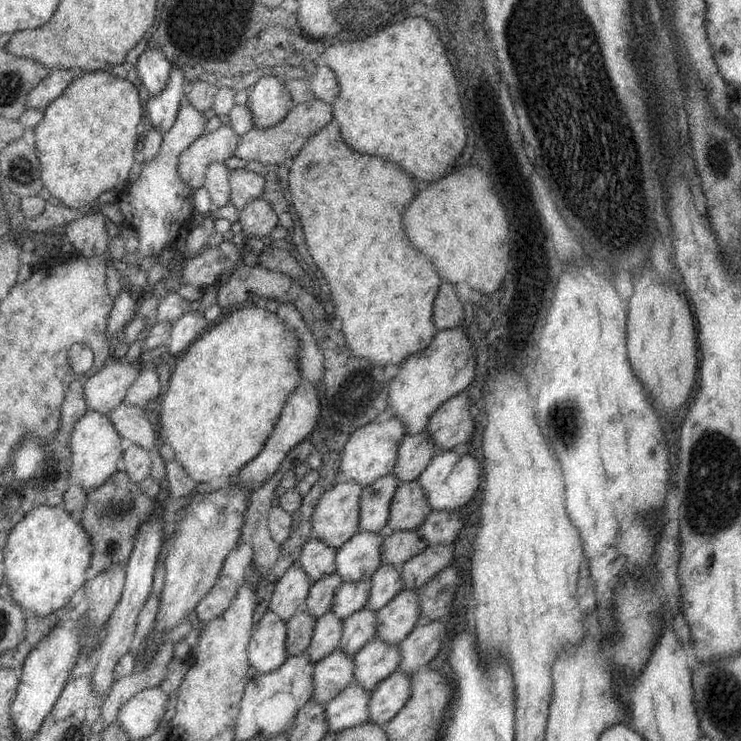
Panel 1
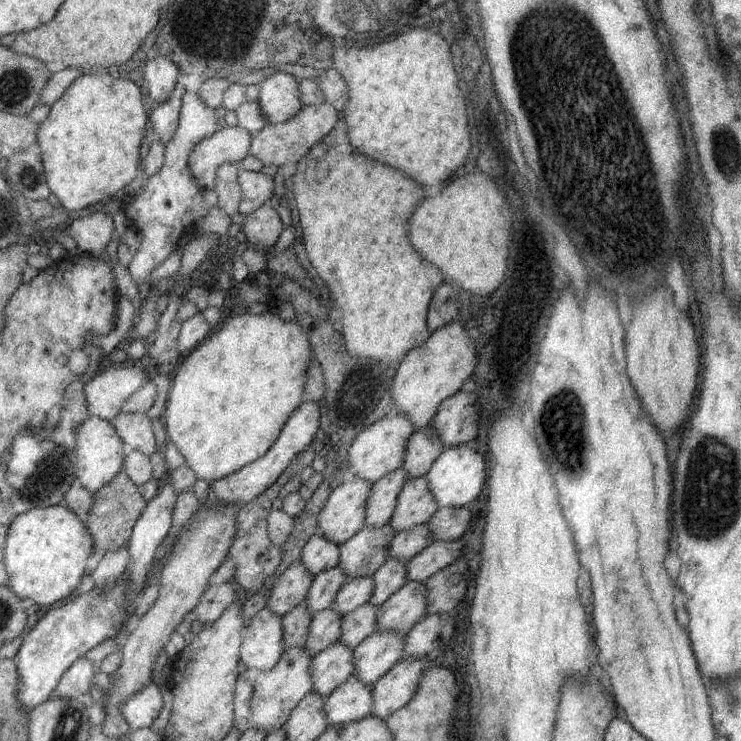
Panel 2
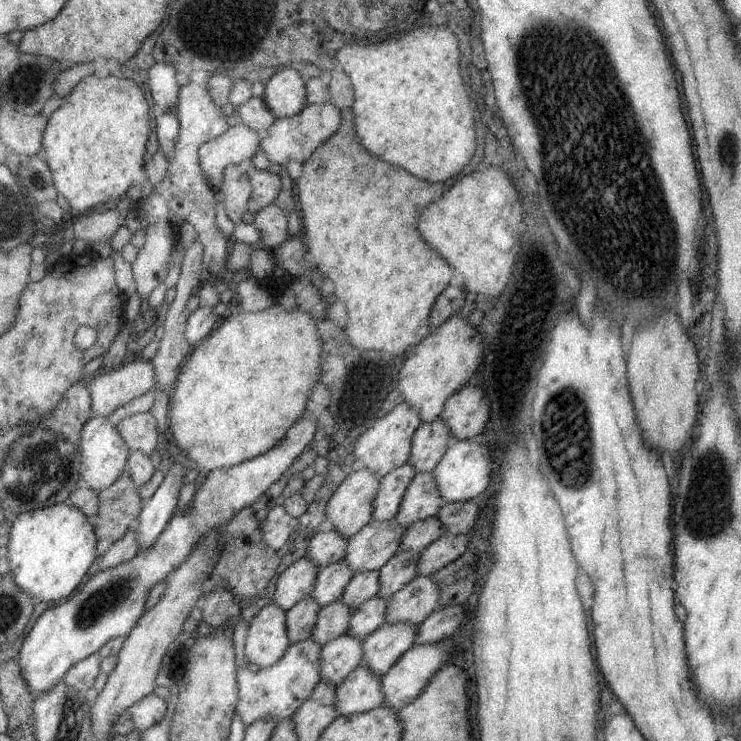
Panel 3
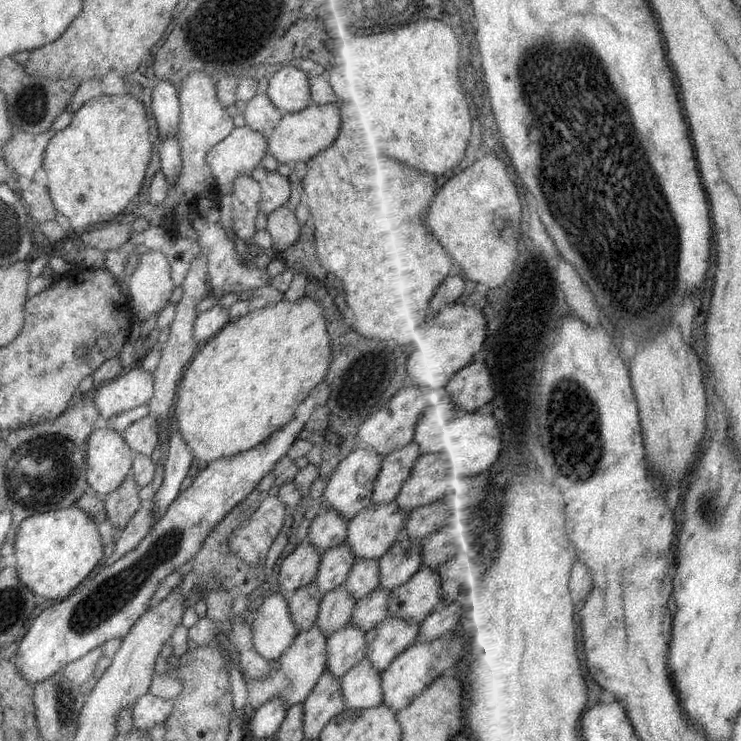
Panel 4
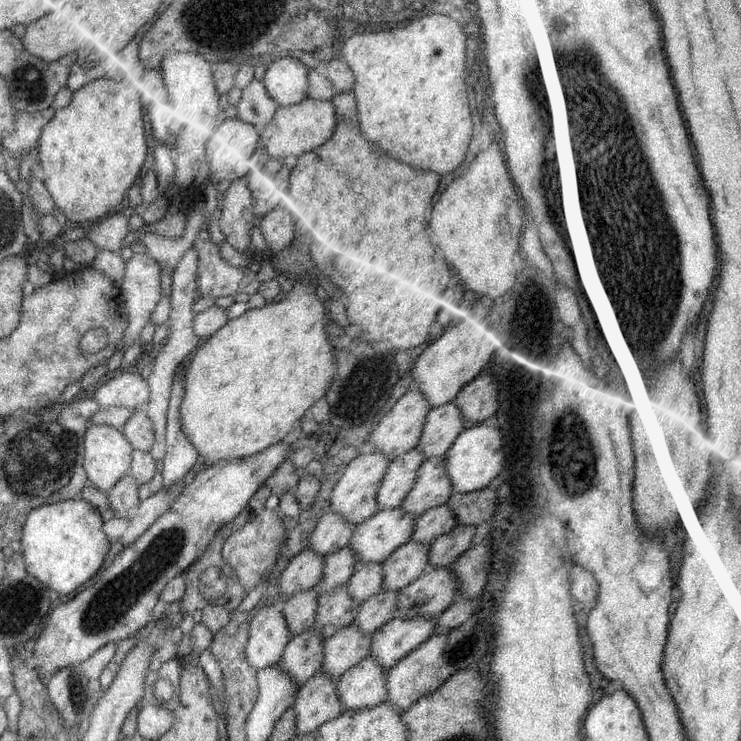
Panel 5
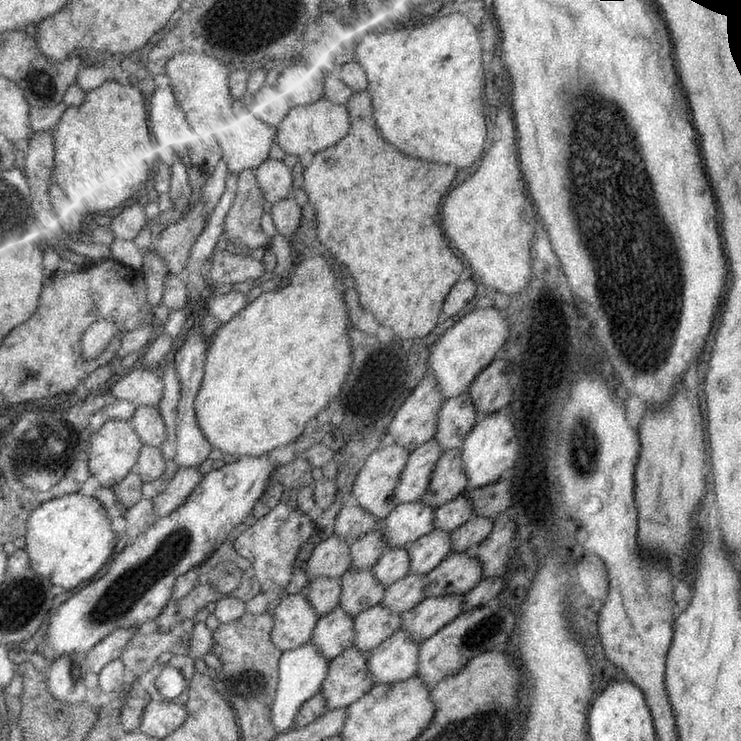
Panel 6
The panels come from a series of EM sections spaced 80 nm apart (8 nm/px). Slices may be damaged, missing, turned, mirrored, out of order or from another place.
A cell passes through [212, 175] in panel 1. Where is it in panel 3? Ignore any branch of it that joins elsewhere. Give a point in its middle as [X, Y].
[236, 189]

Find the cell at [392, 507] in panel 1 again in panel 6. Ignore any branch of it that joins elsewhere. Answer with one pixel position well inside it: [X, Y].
[448, 480]

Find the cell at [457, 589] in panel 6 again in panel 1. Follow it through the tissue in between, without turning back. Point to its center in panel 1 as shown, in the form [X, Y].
[394, 622]

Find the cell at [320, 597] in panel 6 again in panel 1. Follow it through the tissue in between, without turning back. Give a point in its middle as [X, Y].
[299, 628]

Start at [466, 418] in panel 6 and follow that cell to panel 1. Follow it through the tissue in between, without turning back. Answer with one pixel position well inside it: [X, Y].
[415, 452]

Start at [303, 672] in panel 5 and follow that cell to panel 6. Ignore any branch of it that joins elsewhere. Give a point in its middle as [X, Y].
[332, 634]

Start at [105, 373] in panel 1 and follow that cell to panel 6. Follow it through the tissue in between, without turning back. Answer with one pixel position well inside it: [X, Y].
[143, 386]

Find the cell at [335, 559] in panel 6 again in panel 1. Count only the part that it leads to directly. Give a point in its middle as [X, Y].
[289, 595]

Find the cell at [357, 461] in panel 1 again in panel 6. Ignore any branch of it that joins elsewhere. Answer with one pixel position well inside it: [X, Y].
[414, 424]

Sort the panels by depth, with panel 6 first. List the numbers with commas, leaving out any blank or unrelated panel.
6, 5, 4, 3, 2, 1

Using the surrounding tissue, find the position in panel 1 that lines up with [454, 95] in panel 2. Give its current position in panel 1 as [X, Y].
[452, 80]

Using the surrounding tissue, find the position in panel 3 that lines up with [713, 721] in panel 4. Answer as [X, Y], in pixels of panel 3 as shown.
[720, 724]

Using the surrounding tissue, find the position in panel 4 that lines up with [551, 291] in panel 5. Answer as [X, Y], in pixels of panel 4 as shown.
[557, 280]

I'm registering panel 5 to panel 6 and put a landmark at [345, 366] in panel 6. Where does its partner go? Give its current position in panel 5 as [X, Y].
[336, 372]

